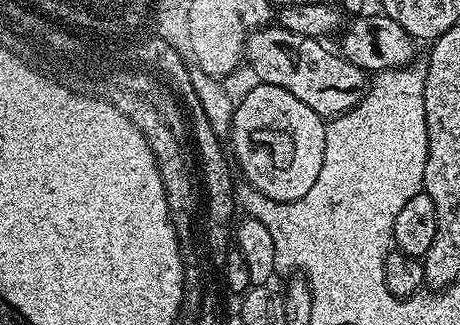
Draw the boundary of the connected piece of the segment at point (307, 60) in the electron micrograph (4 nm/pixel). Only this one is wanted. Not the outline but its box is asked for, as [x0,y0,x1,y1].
[245,27,368,119]

